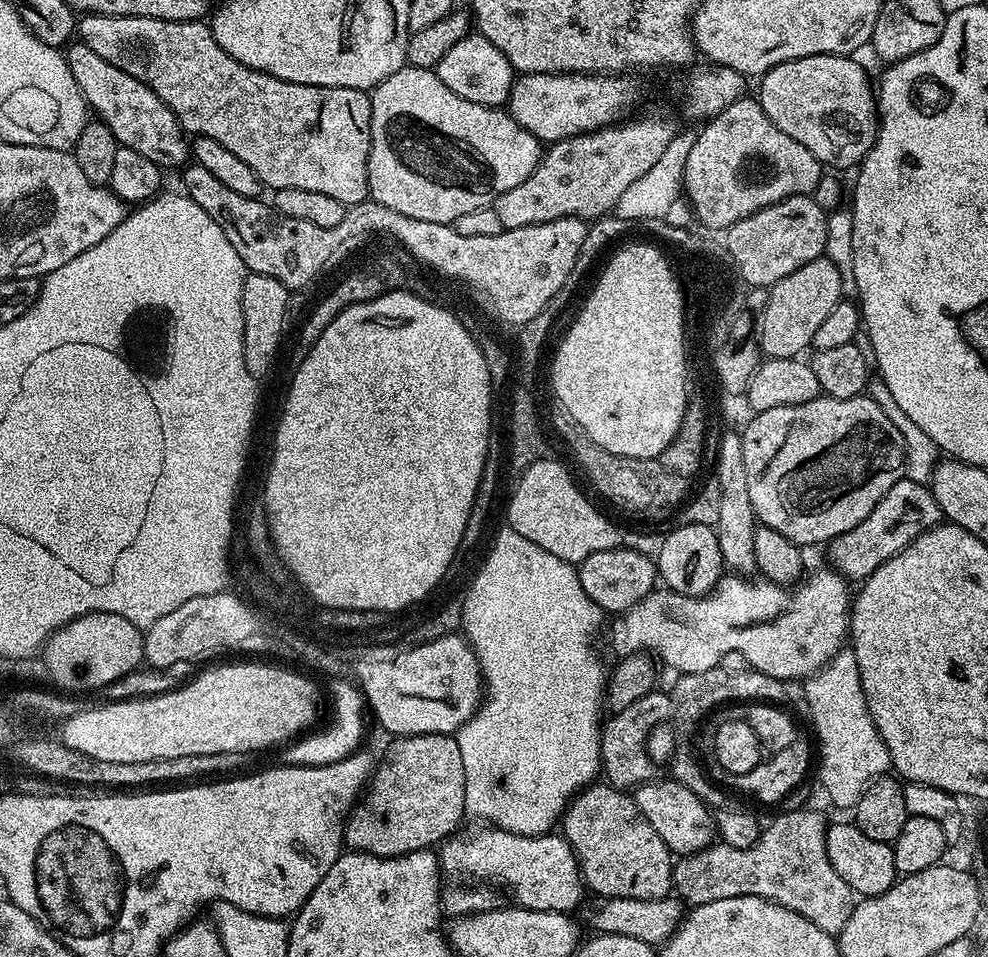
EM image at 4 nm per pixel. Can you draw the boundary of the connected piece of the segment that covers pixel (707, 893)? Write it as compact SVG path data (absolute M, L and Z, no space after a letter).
M796 808L774 817L772 825L765 832L763 829L756 843L748 848L716 842L701 852L680 856L673 866L675 895L692 906L718 898L761 896L802 914L818 930L839 934L852 913L854 893L838 878L838 870L830 866L826 852L828 825L822 813Z

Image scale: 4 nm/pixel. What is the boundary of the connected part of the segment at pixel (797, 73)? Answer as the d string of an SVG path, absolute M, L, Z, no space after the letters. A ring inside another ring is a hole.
M851 55L807 56L782 62L759 77L758 99L766 118L802 142L821 165L855 169L874 146L878 92L874 80Z

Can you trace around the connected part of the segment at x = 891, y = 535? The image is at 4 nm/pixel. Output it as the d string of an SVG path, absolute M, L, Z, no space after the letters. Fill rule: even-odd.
M902 478L886 490L882 502L870 510L870 514L854 530L846 530L846 534L838 534L826 545L828 551L827 563L835 568L845 580L849 582L863 582L867 580L882 562L894 558L914 538L918 538L926 530L935 528L941 523L940 507L932 496L932 489L927 483L919 484Z

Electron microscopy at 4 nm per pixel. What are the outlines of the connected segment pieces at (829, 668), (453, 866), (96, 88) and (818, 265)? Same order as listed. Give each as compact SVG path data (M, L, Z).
M850 648L840 649L831 662L807 677L803 685L805 707L820 744L819 748L817 742L820 782L836 807L853 809L869 784L891 769L889 751L866 706L857 656Z
M495 826L476 827L480 828L465 827L459 834L449 836L439 845L440 866L447 875L449 872L452 876L465 876L468 879L465 881L468 882L487 882L489 885L501 884L502 887L512 891L512 896L516 899L513 901L519 907L530 910L572 914L581 907L586 896L586 885L583 876L580 874L580 864L577 862L575 854L572 853L572 847L563 835L523 836Z
M83 42L69 43L66 55L70 74L74 74L74 82L78 82L85 105L94 113L95 119L106 125L110 134L114 134L119 147L138 150L142 158L150 158L150 162L159 164L164 170L179 169L189 163L189 137L180 127L170 106L166 106L166 102L162 102L162 98L158 98L150 86L126 74L126 70L110 66L106 58L98 58L98 54L94 54L94 50L87 48Z
M826 255L814 262L806 262L794 274L786 274L768 291L768 301L759 309L758 343L759 350L767 359L797 358L812 348L812 339L822 322L826 322L830 310L842 299L842 279L834 262Z

